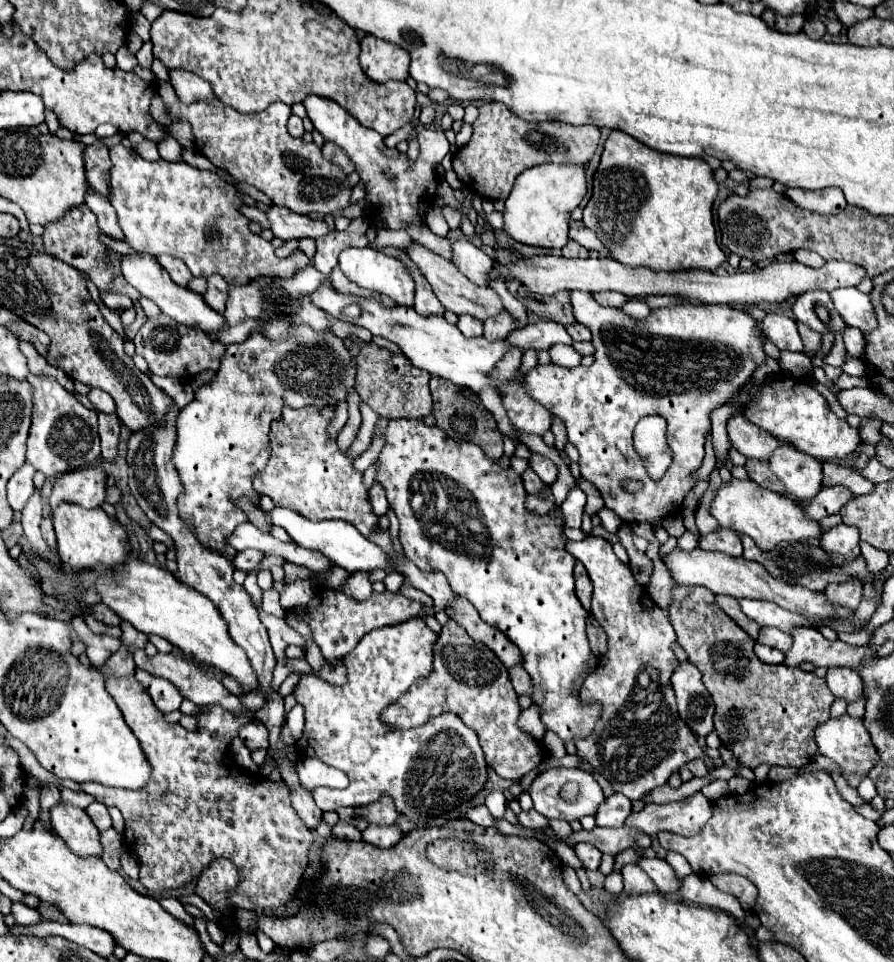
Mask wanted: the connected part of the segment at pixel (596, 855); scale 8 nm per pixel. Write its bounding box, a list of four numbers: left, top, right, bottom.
[575,843,601,869]

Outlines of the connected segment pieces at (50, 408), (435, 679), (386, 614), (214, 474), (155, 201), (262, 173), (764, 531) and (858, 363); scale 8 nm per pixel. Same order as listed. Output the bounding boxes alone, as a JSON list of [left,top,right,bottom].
[[27,377,101,477],[381,621,549,781],[289,589,427,661],[171,325,355,553],[109,145,369,285],[157,81,351,215],[711,479,823,549],[843,357,865,377]]

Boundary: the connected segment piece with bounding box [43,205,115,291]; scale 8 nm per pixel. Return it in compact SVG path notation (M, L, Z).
M87 205L73 207L69 213L65 213L65 217L61 217L61 221L45 225L43 245L45 245L45 253L55 259L67 261L69 257L69 263L81 269L83 273L87 273L87 277L97 285L99 291L113 291L115 271L109 263L111 249L101 243L101 229L97 225L97 217L93 217L93 211L89 211Z

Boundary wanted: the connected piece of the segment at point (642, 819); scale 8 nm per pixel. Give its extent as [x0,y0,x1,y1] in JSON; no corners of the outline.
[625,793,711,835]

